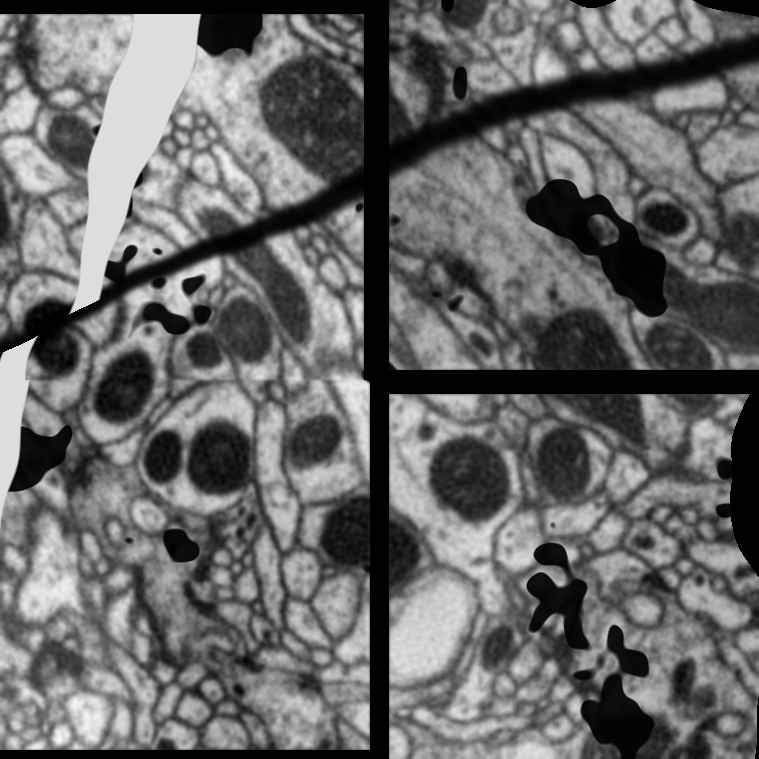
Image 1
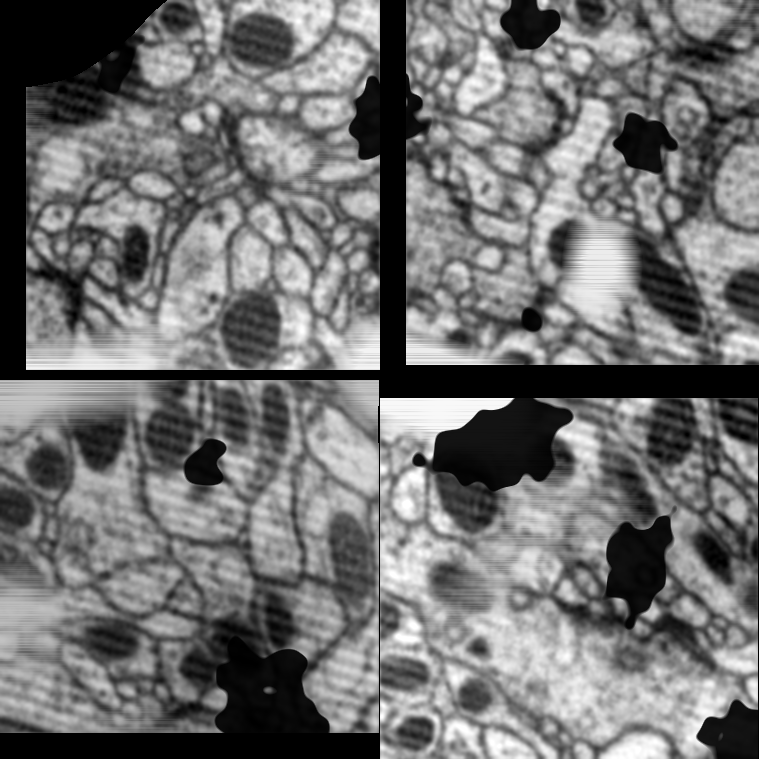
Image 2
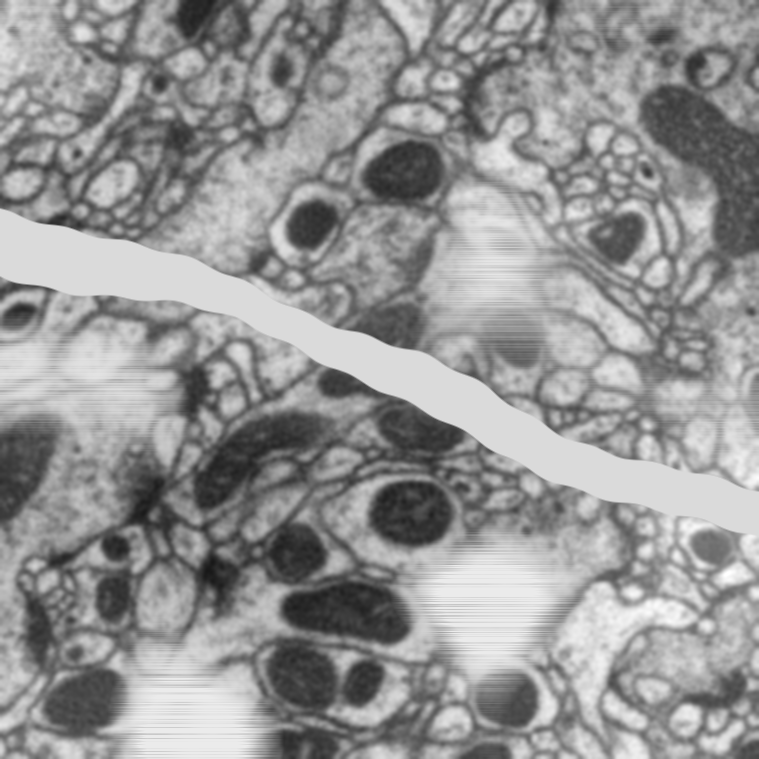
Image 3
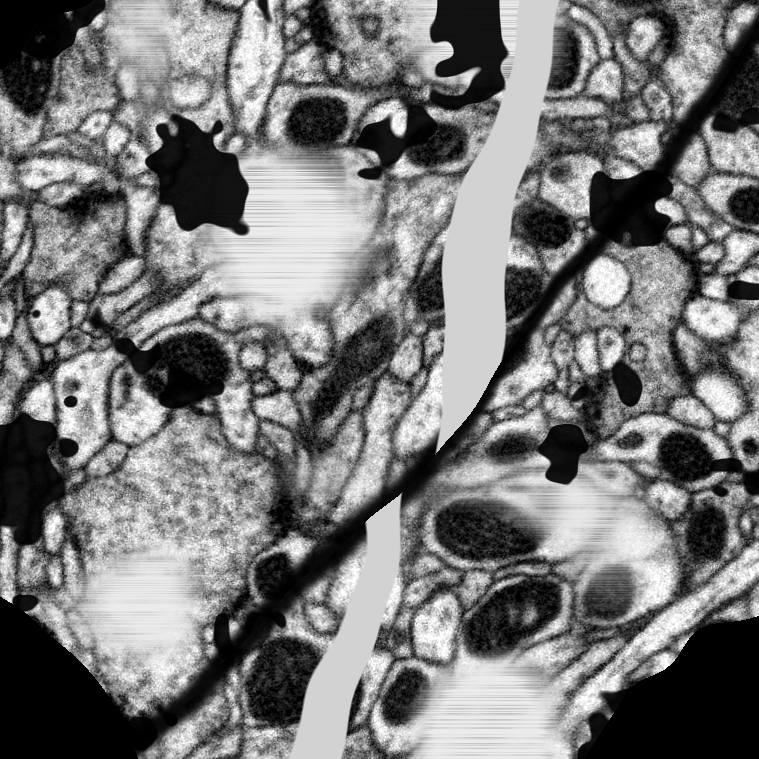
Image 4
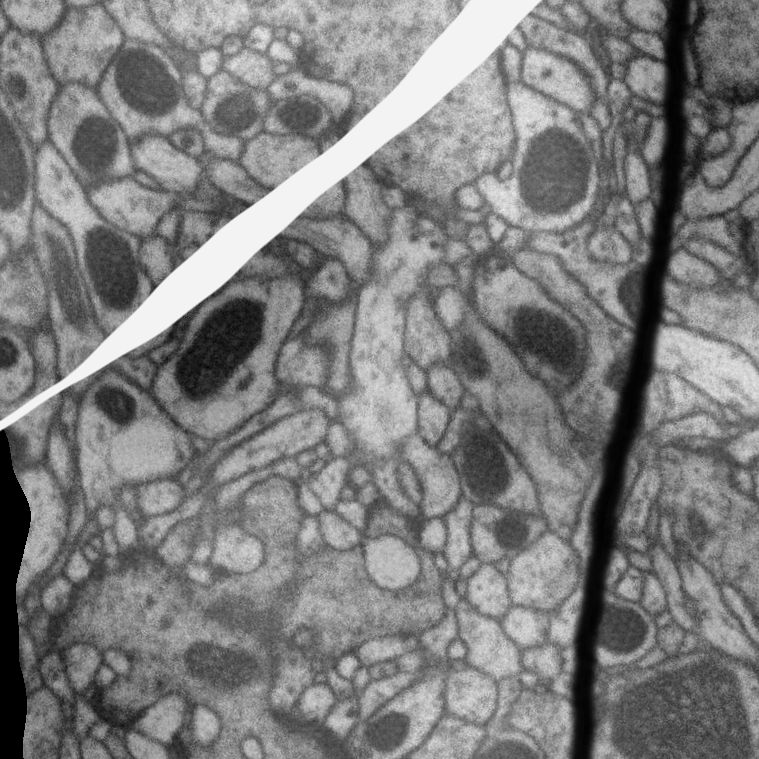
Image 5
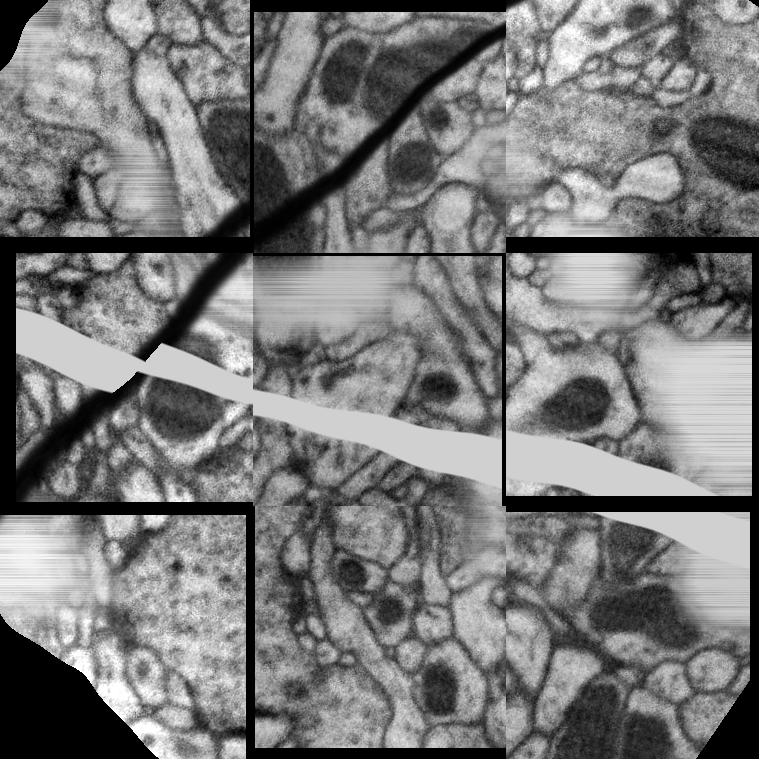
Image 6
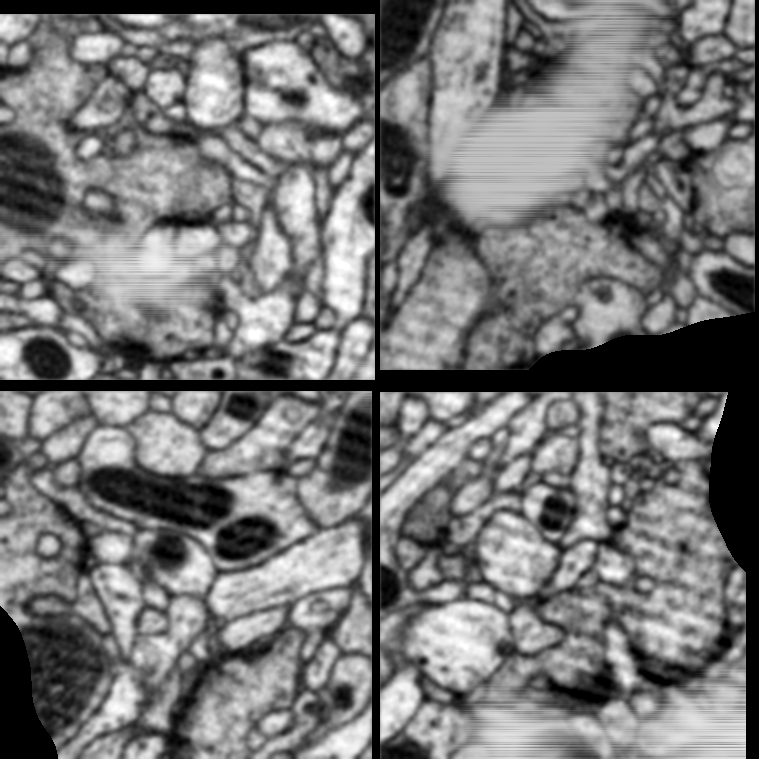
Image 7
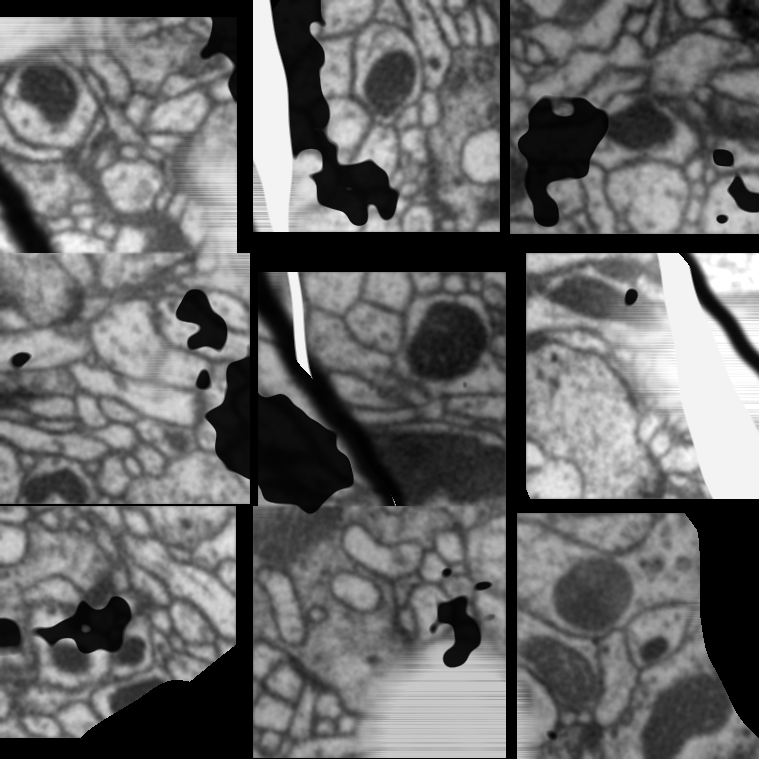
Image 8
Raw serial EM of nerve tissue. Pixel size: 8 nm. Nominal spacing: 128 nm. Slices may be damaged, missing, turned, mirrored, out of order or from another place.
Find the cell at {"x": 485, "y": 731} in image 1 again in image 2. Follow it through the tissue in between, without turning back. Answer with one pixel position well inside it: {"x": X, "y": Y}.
{"x": 151, "y": 183}

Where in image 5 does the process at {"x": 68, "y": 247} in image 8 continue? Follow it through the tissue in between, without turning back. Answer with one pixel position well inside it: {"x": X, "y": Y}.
{"x": 651, "y": 80}

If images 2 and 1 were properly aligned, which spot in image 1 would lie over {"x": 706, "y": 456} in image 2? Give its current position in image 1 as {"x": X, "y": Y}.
{"x": 279, "y": 418}

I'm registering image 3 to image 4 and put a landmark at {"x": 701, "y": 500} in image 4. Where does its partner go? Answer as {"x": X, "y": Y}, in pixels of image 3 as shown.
{"x": 494, "y": 739}

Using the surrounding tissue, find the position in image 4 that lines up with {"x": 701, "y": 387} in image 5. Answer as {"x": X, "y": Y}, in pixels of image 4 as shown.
{"x": 276, "y": 72}

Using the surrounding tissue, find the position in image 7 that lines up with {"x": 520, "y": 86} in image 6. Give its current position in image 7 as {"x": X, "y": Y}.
{"x": 139, "y": 368}

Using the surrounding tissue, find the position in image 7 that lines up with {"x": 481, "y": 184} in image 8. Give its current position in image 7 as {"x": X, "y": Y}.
{"x": 177, "y": 312}

